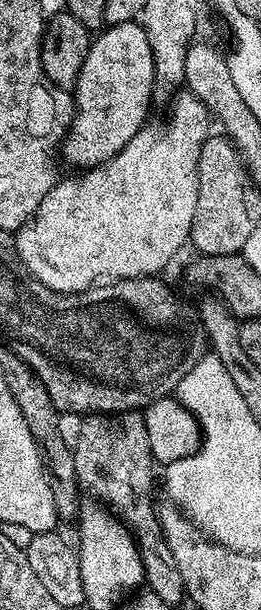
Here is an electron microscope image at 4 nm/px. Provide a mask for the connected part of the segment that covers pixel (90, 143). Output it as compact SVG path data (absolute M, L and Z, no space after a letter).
M128 21L108 26L92 38L87 59L83 63L83 71L75 86L76 113L69 132L63 142L63 157L73 165L80 167L96 167L109 161L119 151L131 143L131 139L150 120L149 101L154 100L153 80L155 79L155 63L151 43L147 39L147 31L137 21Z

